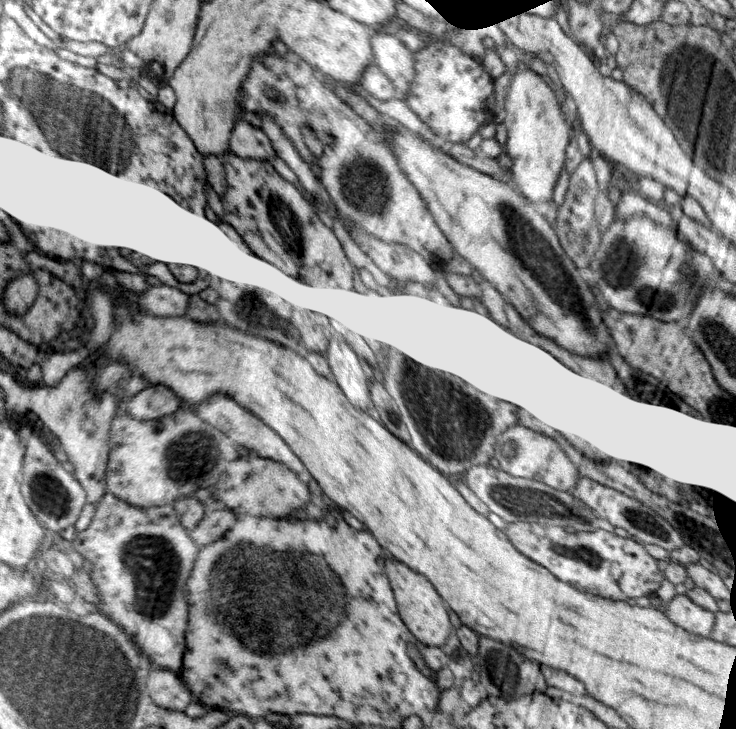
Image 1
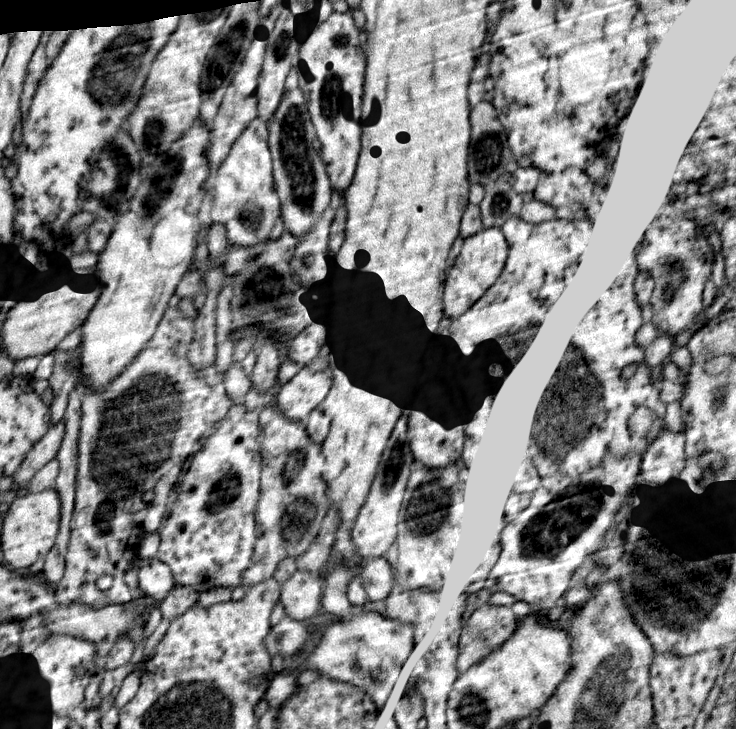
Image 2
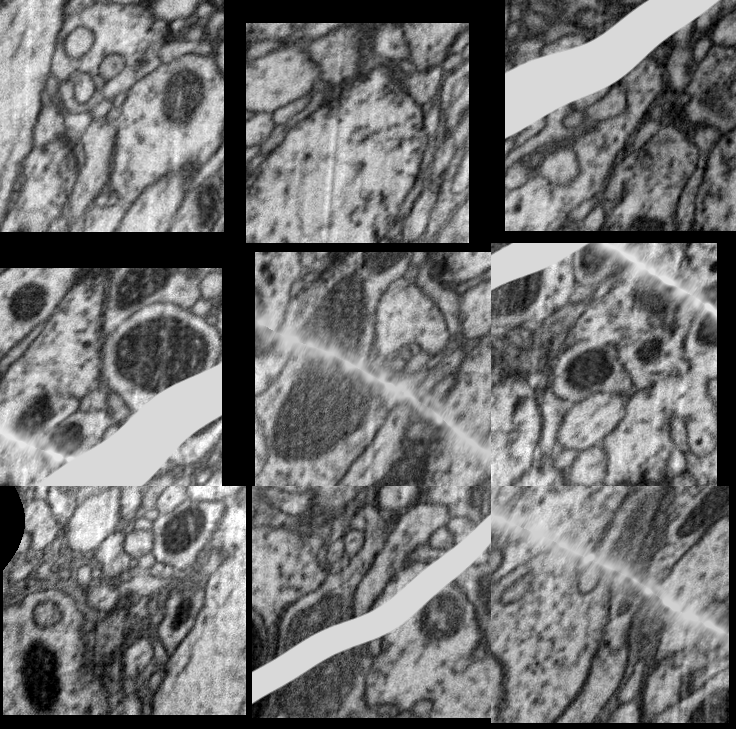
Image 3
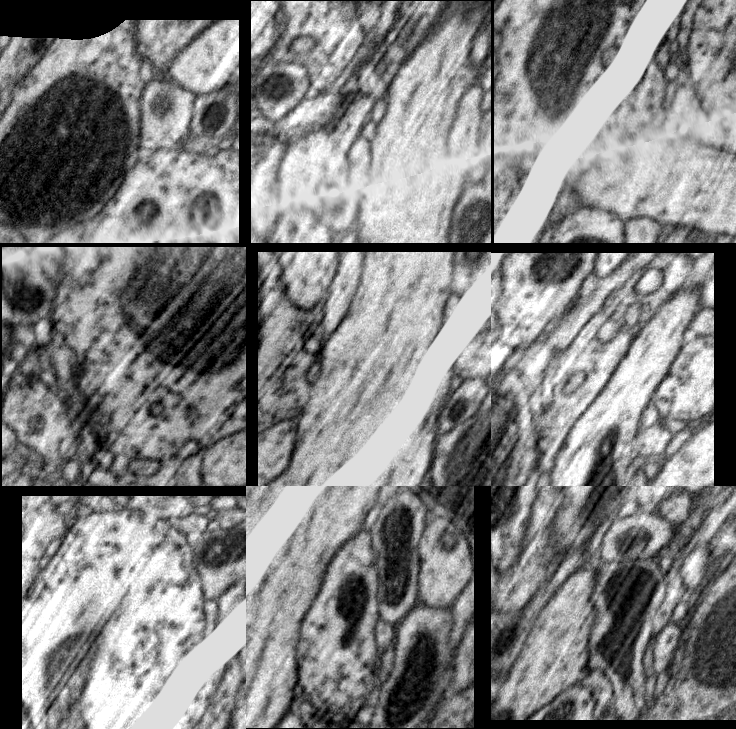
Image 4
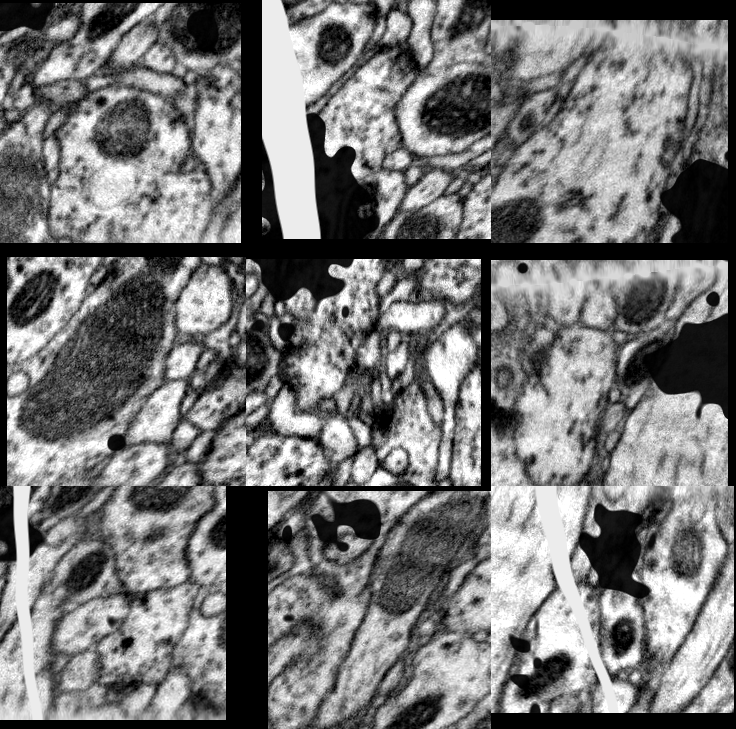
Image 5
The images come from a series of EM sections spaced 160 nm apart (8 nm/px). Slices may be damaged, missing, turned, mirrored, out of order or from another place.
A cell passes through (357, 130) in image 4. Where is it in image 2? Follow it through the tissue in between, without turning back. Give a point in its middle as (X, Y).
(433, 535)

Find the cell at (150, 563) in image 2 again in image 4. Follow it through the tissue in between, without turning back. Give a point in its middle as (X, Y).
(640, 237)

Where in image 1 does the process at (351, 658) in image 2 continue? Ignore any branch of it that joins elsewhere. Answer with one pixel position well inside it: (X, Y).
(84, 422)

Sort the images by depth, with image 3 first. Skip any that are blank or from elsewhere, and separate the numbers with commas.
3, 5, 2, 1, 4

